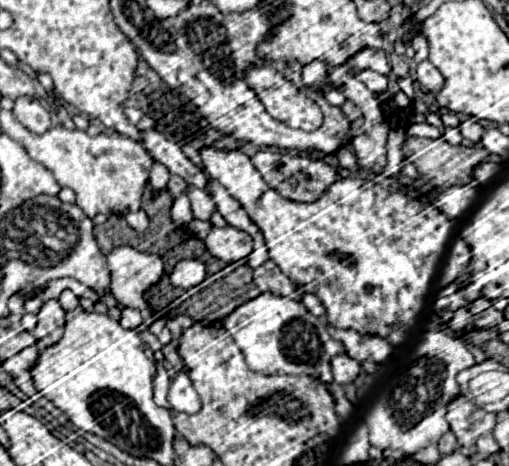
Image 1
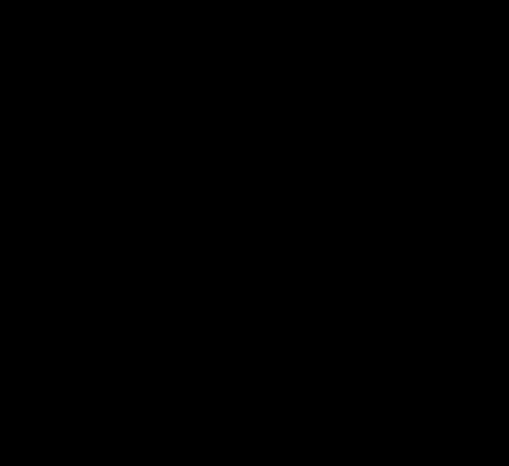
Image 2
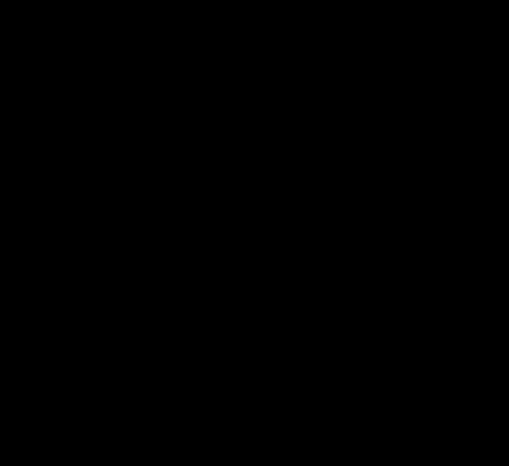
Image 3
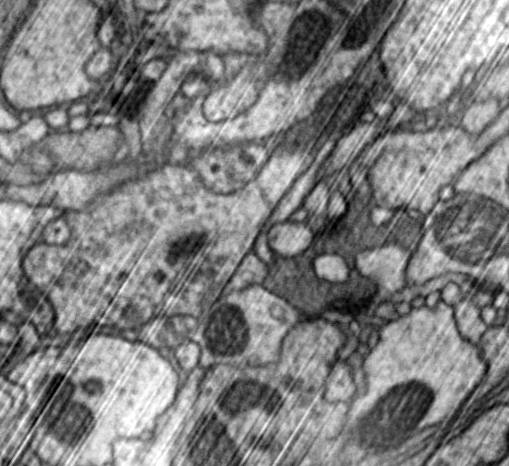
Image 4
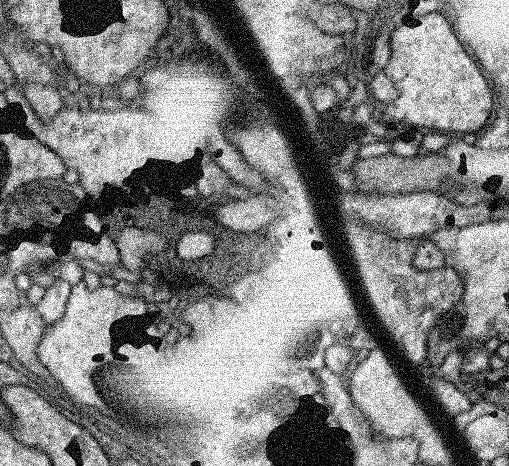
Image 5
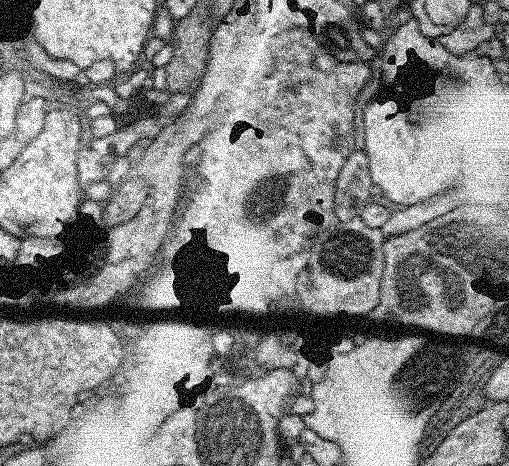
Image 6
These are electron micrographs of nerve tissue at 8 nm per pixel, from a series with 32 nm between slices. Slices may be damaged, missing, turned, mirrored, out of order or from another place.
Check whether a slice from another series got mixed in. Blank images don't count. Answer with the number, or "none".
none

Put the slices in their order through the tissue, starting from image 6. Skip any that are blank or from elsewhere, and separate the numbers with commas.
6, 5, 4, 1

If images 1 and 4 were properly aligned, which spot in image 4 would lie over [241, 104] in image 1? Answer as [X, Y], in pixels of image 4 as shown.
[280, 96]

